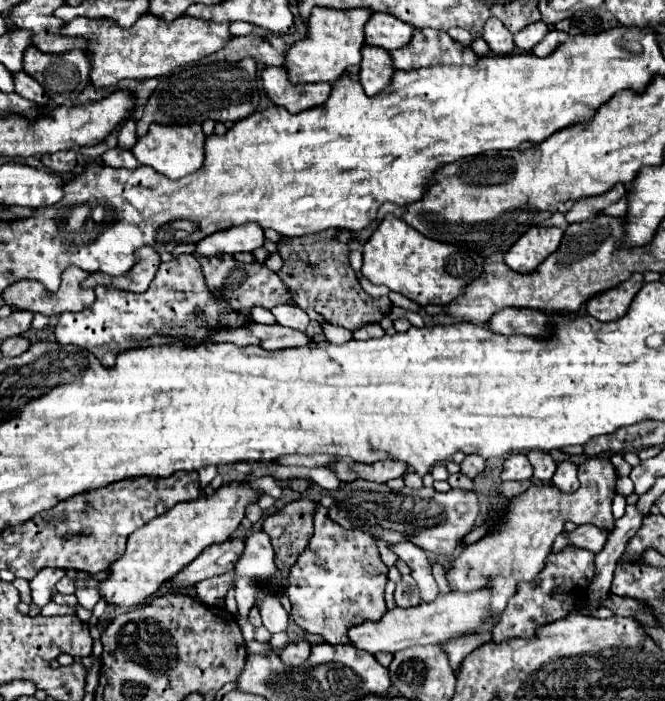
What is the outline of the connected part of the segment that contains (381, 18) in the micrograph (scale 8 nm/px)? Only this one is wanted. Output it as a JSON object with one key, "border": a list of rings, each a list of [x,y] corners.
{"border":[[[383,12],[373,14],[365,26],[365,44],[379,46],[389,52],[409,44],[411,36],[413,36],[411,24]]]}

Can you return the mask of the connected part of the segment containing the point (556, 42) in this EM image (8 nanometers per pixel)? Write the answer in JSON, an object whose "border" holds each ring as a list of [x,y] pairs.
{"border":[[[549,30],[549,34],[533,48],[535,56],[549,56],[551,52],[555,52],[565,40],[569,38],[567,32],[557,32],[557,30]]]}

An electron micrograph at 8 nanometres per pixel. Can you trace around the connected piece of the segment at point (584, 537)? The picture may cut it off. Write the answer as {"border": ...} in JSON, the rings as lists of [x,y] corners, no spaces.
{"border":[[[587,524],[587,526],[577,526],[577,530],[569,532],[569,540],[571,540],[571,544],[575,544],[579,548],[587,548],[597,554],[599,548],[603,548],[603,544],[607,542],[609,534],[611,534],[611,530],[601,530],[601,528]]]}

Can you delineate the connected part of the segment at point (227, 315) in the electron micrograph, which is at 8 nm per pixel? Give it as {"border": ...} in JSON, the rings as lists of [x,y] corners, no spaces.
{"border":[[[183,254],[159,266],[155,280],[143,294],[133,294],[117,290],[111,286],[95,288],[95,302],[81,312],[63,312],[57,318],[55,338],[59,344],[75,344],[97,356],[103,366],[113,366],[115,358],[129,350],[129,346],[139,346],[139,342],[153,336],[173,338],[171,344],[177,346],[199,346],[209,342],[219,330],[239,328],[251,324],[249,316],[239,316],[231,312],[223,300],[215,300],[207,292],[207,282],[203,280],[203,270],[195,254]]]}

